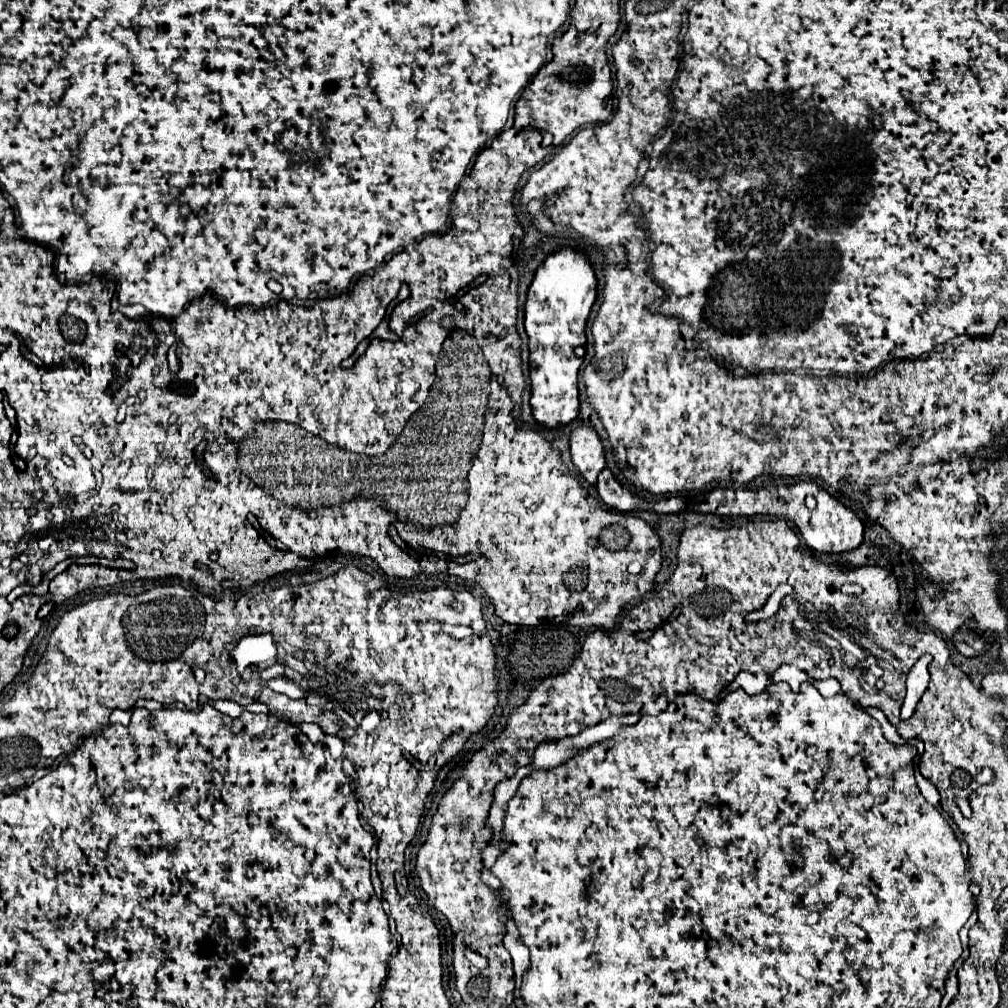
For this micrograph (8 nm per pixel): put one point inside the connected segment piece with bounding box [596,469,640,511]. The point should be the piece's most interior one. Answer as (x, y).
(611, 492)

